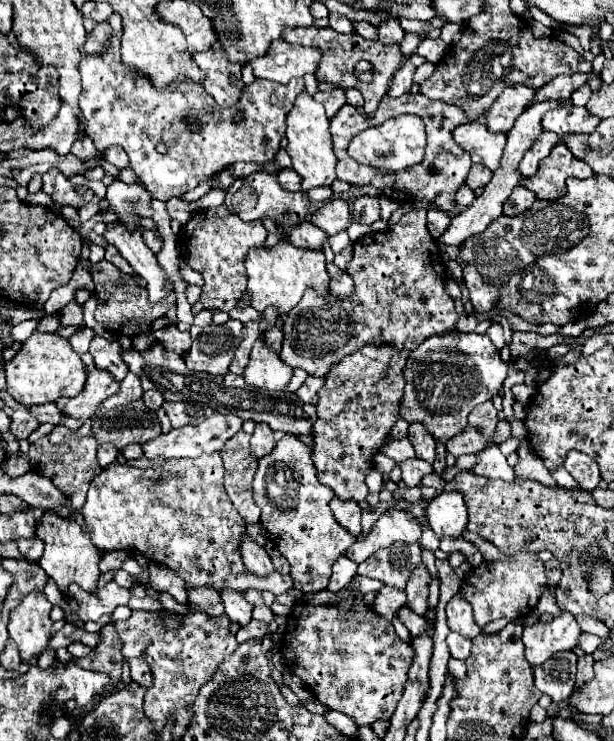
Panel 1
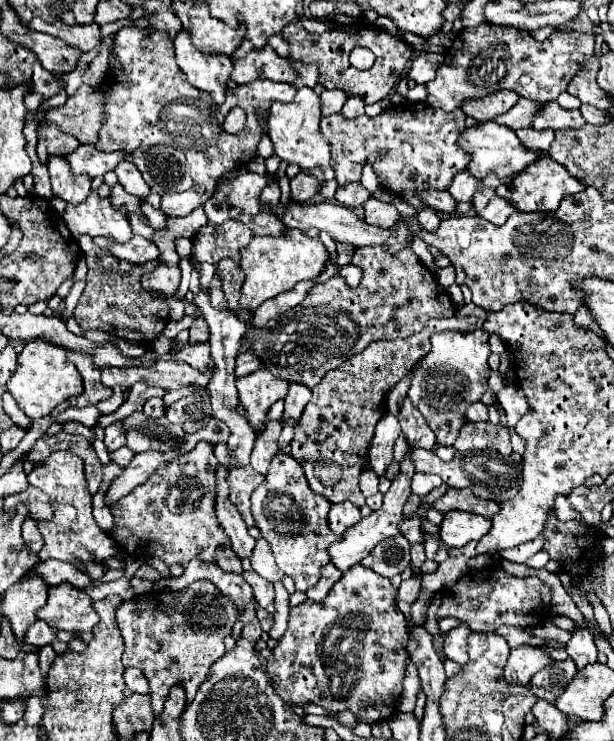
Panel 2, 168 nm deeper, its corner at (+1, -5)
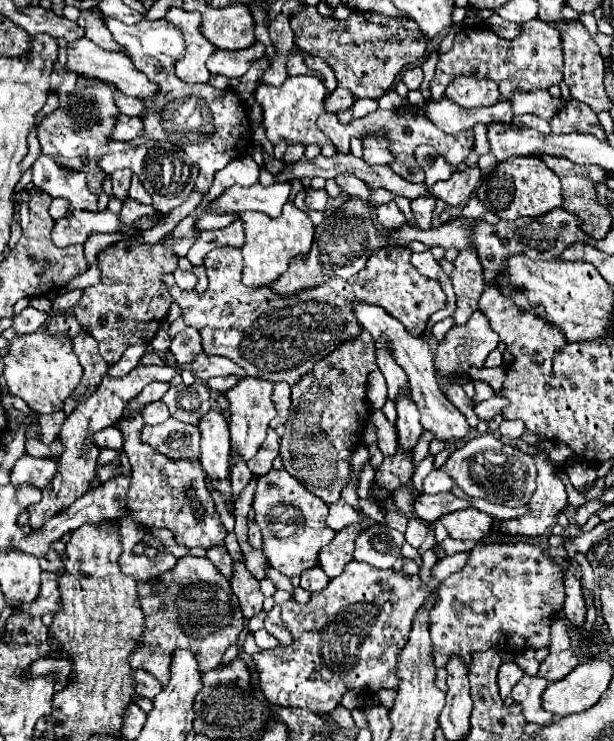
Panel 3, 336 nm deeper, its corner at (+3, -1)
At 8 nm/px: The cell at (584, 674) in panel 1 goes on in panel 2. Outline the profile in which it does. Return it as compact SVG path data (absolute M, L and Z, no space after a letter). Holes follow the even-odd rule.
M589 623L577 625L573 631L571 641L567 643L569 657L577 663L577 669L585 669L589 663L597 661L597 647L593 643L593 633L589 631Z

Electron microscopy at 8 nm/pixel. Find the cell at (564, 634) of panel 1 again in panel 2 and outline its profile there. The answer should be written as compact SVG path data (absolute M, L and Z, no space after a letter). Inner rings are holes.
M523 645L511 651L503 675L511 685L527 685L531 677L549 663L551 659L541 651L541 647Z

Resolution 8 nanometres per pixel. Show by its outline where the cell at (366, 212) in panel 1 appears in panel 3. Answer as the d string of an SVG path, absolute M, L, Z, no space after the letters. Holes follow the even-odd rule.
M389 201L385 205L375 205L375 213L377 213L377 221L385 229L397 229L397 227L401 227L407 221L395 201Z

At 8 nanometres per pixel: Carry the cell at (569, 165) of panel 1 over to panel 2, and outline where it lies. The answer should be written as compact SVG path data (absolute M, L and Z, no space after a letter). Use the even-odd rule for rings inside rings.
M541 155L533 165L515 175L513 181L499 185L495 193L507 199L517 211L533 213L533 211L555 211L565 197L575 195L579 191L583 191L583 185L579 181L573 181L573 177L569 177L569 173L565 173L565 169L561 169L561 165L557 165L553 159Z

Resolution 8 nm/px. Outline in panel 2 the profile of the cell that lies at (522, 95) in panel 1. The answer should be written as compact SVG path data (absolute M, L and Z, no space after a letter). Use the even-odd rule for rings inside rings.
M503 89L485 97L467 99L461 103L461 109L467 117L477 119L479 123L487 123L493 117L509 111L509 107L513 107L515 103L517 103L517 93L509 93L507 89Z

